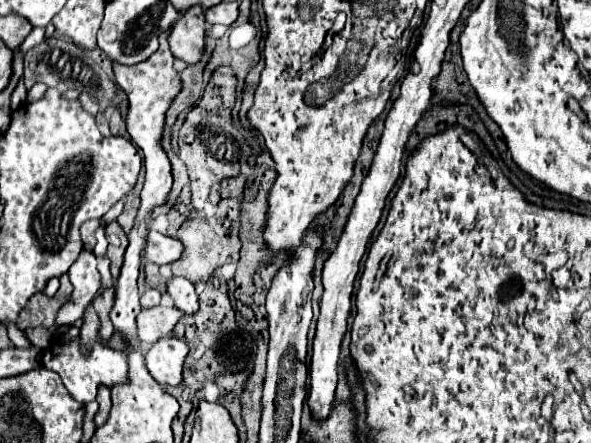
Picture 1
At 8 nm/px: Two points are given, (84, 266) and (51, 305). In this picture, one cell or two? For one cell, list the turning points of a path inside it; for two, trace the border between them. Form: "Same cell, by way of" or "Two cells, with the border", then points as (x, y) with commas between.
Two cells, with the border (60, 326), (56, 323), (58, 311), (62, 305), (65, 305), (65, 302), (69, 301), (73, 291), (73, 285), (68, 273)

